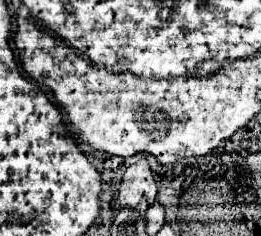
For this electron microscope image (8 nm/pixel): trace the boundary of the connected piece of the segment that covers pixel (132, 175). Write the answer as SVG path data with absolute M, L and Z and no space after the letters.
M141 159L125 171L123 181L119 183L119 203L123 207L137 209L141 217L145 217L145 211L155 203L155 195L157 185L153 181L153 173L147 159Z

